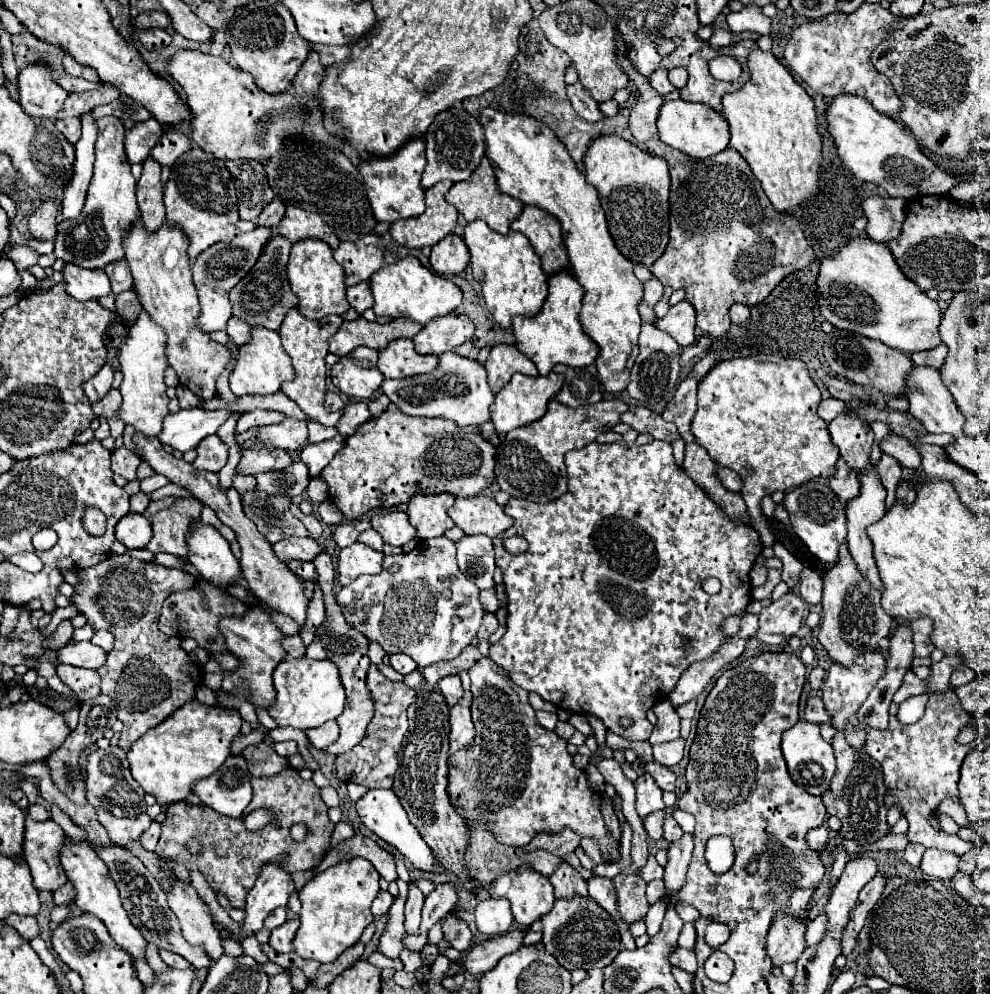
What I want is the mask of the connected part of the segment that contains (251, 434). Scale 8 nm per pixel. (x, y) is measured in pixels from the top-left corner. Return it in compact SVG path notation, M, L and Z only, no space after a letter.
M286 418L282 424L272 424L272 426L260 426L260 428L250 428L244 434L236 436L236 442L242 448L254 446L252 440L260 438L264 444L270 448L282 448L282 450L298 450L306 444L306 422L304 420L294 420Z

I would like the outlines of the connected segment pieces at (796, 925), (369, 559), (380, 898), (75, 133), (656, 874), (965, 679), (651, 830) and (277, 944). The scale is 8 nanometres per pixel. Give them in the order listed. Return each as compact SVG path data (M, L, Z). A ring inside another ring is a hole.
M778 912L778 918L774 920L768 932L766 944L766 952L776 968L780 968L786 962L796 962L802 956L802 952L806 950L804 932L806 932L804 922L796 922L794 918Z
M354 542L352 546L340 550L340 556L338 556L340 584L346 586L362 574L380 574L382 560L384 560L382 552L378 552L366 544Z
M380 890L378 896L376 896L374 902L372 902L372 914L374 914L374 916L386 914L388 908L390 908L390 904L392 904L392 900L394 900L394 896L392 896L388 890Z
M62 118L56 122L56 128L66 136L70 144L76 144L80 140L80 118Z
M650 854L648 856L648 862L646 862L646 866L644 866L644 870L642 870L642 876L644 876L644 880L658 880L658 878L662 878L662 866L656 862L656 858L654 858L654 854Z
M962 664L960 668L956 668L956 670L952 672L950 684L952 684L954 688L958 688L958 686L962 686L962 684L968 684L972 678L974 678L974 670L968 668L966 664Z
M660 810L660 812L652 812L652 814L650 814L650 818L646 818L646 820L644 820L644 828L646 828L646 832L648 832L648 836L650 836L650 838L654 838L654 840L660 840L660 838L662 838L662 824L664 824L664 816L666 816L666 812L664 812L664 810Z
M292 918L292 920L286 920L282 926L274 928L270 934L270 946L276 948L278 952L292 952L292 938L294 938L298 926L300 926L300 922L296 918Z

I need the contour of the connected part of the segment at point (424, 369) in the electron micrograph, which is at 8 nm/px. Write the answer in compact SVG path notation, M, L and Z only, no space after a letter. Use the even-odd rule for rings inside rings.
M398 338L380 350L378 370L384 378L406 378L428 374L438 368L438 356L422 356L414 350L412 340Z

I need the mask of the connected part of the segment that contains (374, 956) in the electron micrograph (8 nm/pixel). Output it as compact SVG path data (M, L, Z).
M372 952L368 956L368 962L372 966L378 966L378 968L394 968L394 970L400 970L402 968L402 960L390 960L382 952Z

